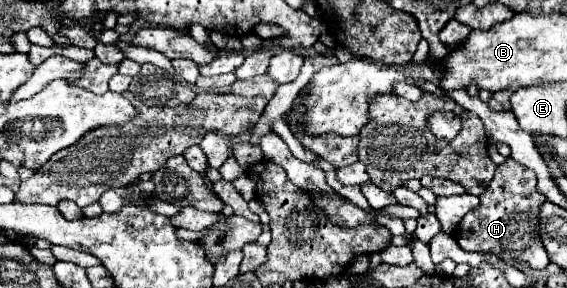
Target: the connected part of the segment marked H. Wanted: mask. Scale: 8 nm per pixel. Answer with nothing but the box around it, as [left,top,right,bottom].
[456,159,550,269]

